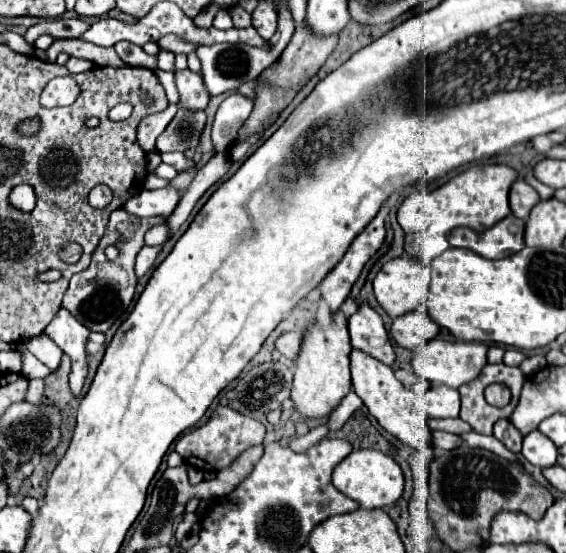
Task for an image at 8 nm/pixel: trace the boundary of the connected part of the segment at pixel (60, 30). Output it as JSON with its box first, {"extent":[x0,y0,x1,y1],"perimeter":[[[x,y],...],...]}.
{"extent":[24,18,90,46],"perimeter":[[[52,18],[52,20],[42,20],[36,26],[30,26],[24,34],[24,40],[32,46],[34,40],[42,34],[50,34],[52,38],[78,38],[90,28],[90,24],[82,18]]]}

